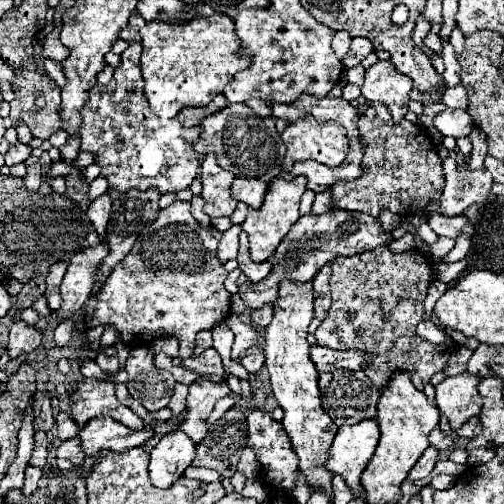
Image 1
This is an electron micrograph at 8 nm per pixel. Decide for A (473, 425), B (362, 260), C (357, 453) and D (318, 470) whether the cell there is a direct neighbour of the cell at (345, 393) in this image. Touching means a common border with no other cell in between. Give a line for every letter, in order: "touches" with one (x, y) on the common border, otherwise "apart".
A: apart
B: touches (371, 380)
C: touches (357, 422)
D: touches (321, 402)

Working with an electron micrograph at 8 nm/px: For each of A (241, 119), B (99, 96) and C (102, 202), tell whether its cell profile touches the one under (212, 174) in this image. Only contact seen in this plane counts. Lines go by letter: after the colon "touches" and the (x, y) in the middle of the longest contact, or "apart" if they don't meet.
A: touches (219, 164)
B: touches (199, 166)
C: apart

